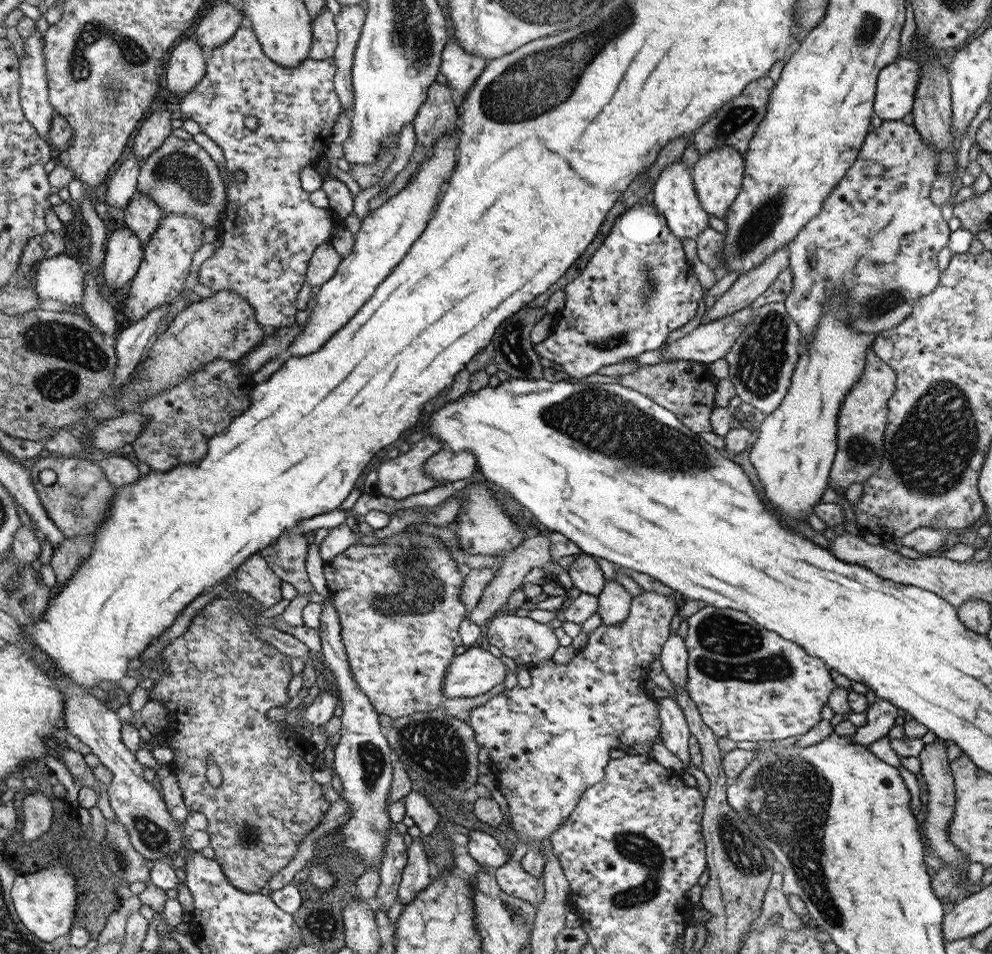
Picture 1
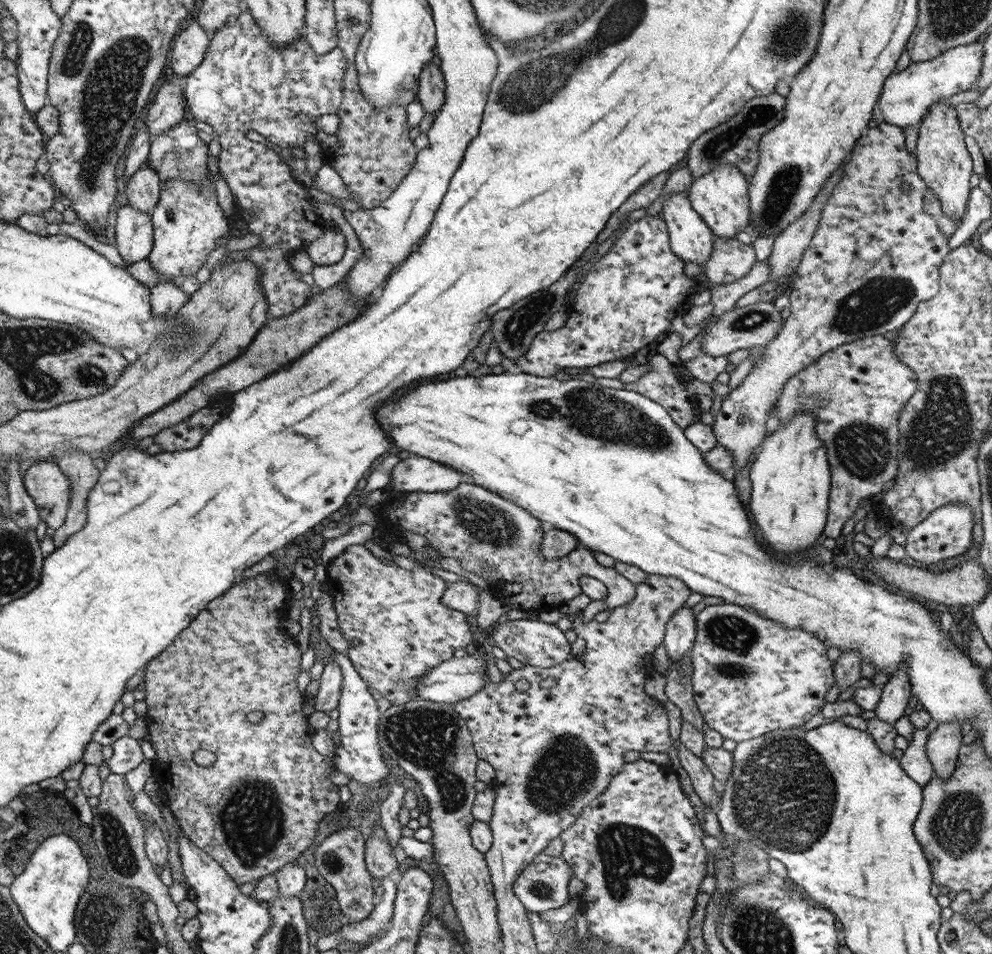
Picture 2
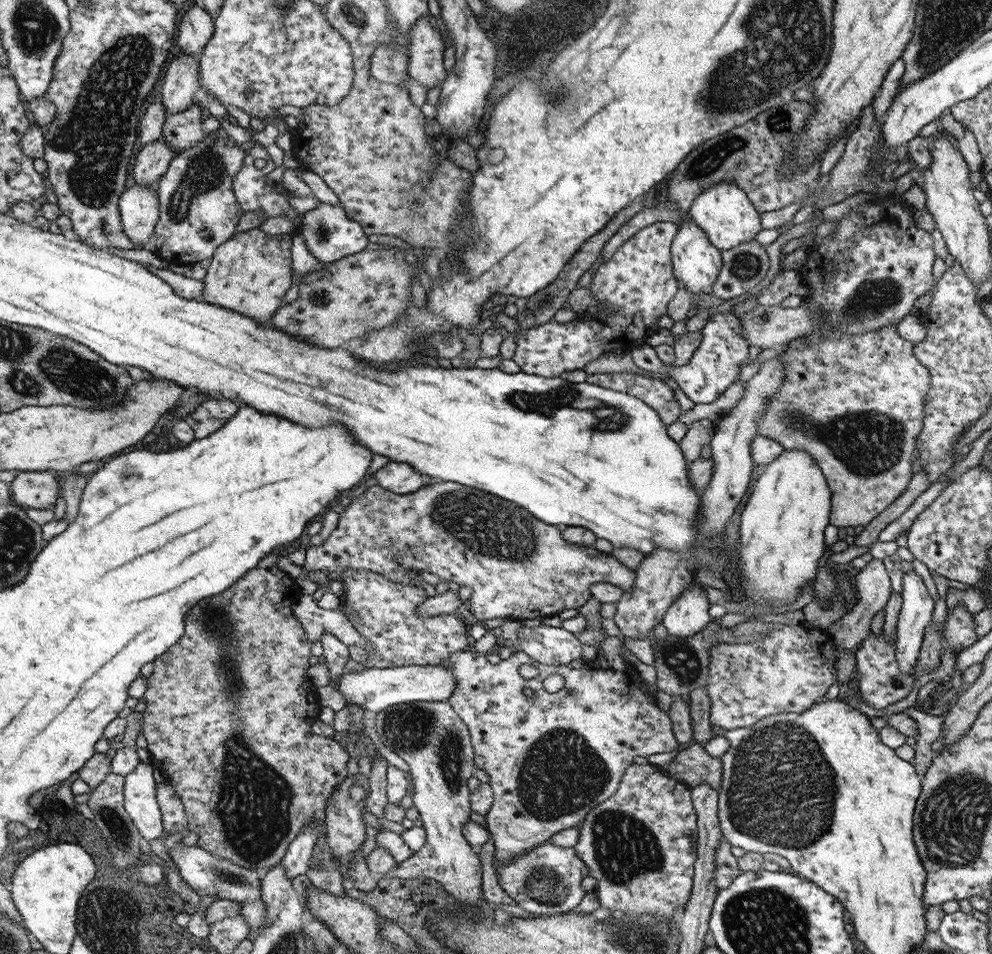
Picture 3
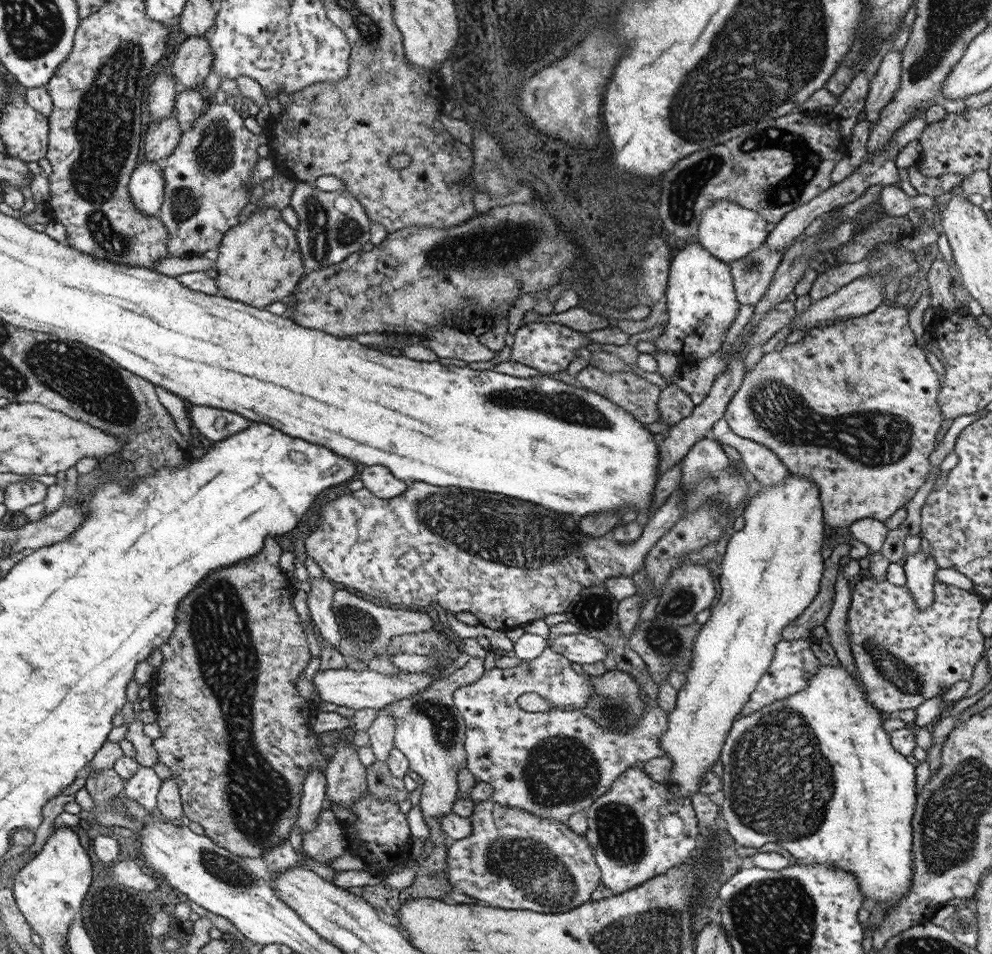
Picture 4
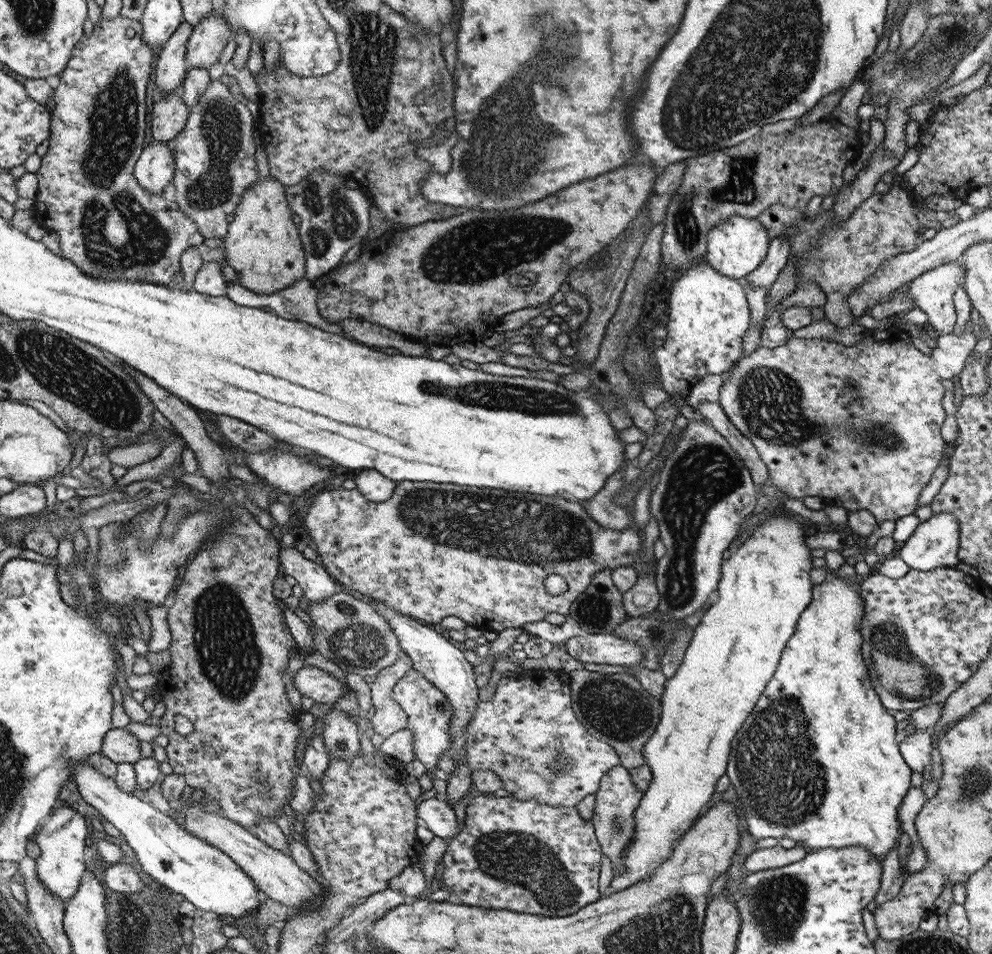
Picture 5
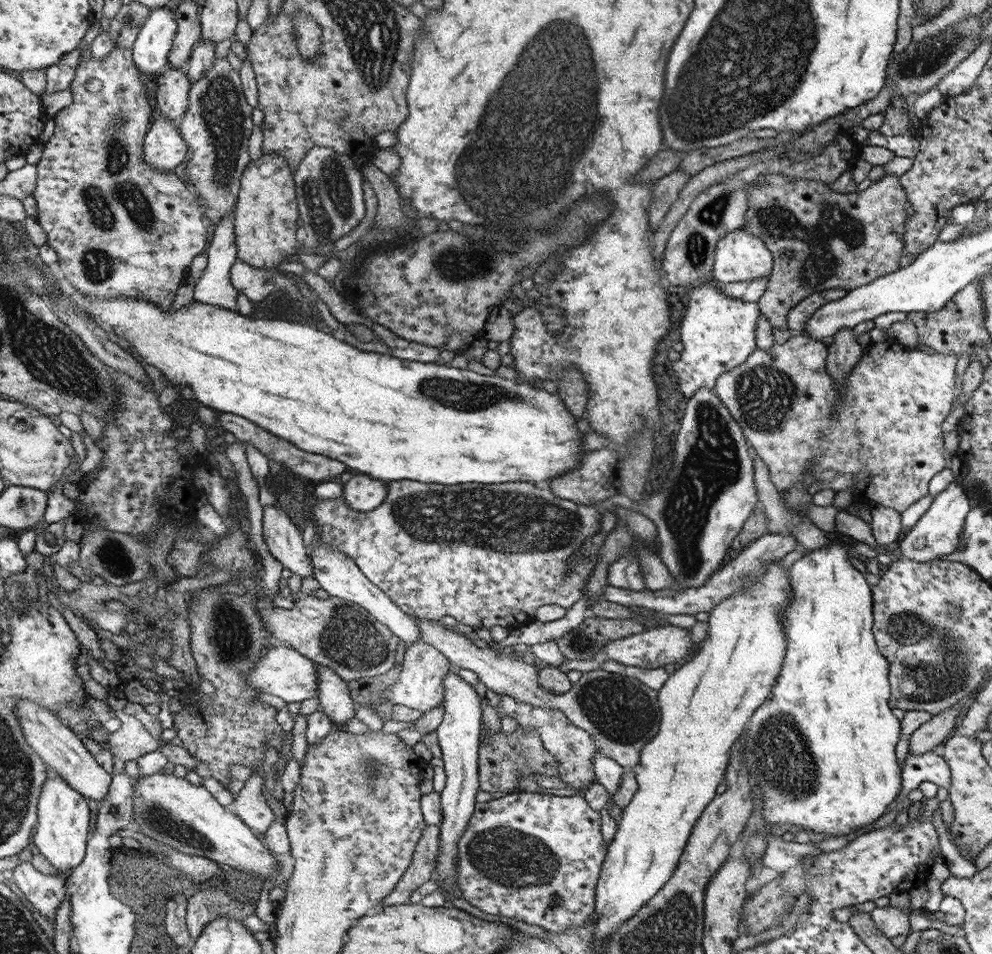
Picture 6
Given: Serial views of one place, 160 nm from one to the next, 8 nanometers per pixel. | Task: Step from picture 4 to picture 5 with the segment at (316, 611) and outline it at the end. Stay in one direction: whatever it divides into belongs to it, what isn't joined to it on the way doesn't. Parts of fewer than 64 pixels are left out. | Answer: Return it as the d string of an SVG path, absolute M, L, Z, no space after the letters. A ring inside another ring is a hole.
M283 544L279 551L285 575L294 576L304 591L303 603L314 604L316 602L318 604L334 596L337 582L319 561L306 559L303 552L298 551L296 547Z

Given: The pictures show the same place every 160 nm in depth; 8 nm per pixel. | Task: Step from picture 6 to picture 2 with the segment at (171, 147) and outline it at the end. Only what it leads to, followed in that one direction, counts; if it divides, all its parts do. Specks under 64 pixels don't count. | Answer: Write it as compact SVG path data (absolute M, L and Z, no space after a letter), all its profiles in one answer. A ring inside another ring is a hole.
M132 205L117 211L115 226L116 246L122 259L129 264L148 260L153 250L155 234L152 216Z

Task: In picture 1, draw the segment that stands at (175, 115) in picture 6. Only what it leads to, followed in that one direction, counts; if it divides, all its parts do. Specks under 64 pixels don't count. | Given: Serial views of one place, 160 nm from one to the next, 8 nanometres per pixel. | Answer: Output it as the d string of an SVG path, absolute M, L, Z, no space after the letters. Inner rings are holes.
M135 196L127 202L123 212L119 215L120 222L126 224L142 240L144 246L147 240L150 240L157 231L160 219L165 212L150 198L150 196Z

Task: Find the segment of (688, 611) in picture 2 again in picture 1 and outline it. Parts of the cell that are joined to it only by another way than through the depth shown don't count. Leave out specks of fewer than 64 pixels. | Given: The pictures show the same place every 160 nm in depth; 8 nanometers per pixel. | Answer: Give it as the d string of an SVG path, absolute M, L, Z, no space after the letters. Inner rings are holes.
M672 634L663 645L659 658L662 663L662 669L664 669L672 684L674 686L681 686L686 690L688 656L684 638L680 634Z

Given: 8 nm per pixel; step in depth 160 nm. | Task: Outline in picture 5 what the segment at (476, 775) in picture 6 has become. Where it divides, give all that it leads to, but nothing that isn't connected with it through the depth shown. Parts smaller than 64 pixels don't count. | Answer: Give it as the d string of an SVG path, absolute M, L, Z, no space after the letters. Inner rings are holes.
M365 597L364 601L378 611L378 615L388 620L398 636L402 651L412 660L413 669L433 682L445 693L453 708L450 721L450 737L452 746L450 754L456 760L455 772L449 774L446 794L449 804L454 804L469 793L473 783L474 770L487 770L495 772L502 779L502 788L520 800L536 799L542 804L553 807L576 806L588 794L597 792L600 781L605 772L621 765L618 753L606 743L586 732L578 719L571 702L572 678L562 672L552 670L526 671L501 679L498 683L494 697L488 701L480 701L478 687L476 687L473 667L464 657L464 650L460 650L453 641L439 628L430 629L426 624L420 623L406 614L386 606L380 600L371 600Z

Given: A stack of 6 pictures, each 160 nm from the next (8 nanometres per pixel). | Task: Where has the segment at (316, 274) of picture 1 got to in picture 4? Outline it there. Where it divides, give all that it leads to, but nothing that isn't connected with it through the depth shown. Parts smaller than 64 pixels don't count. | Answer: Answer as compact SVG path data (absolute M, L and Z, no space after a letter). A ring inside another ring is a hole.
M296 184L289 203L299 216L297 237L310 272L341 263L368 242L371 220L363 204L348 191L322 192L311 184Z

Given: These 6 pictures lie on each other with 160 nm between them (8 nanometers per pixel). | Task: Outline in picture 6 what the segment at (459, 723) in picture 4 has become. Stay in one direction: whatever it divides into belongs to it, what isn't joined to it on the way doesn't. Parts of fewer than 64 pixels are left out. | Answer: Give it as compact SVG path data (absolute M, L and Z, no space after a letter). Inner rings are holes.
M418 642L408 645L405 651L402 672L398 683L383 692L384 698L388 698L395 705L404 705L410 709L416 709L428 713L436 708L445 698L446 673L450 671L450 660L436 647L430 644Z

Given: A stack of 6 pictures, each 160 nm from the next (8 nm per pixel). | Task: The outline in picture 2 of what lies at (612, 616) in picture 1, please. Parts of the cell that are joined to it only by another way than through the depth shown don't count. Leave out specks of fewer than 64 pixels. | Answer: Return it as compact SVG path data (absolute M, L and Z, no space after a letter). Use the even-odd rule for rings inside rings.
M465 481L451 491L406 493L402 494L402 501L397 508L393 508L388 501L376 507L378 520L387 524L387 530L390 530L382 530L386 533L388 546L394 548L393 539L405 536L403 530L420 534L439 556L458 558L464 570L489 580L492 594L502 603L514 605L521 611L540 615L559 609L559 605L582 593L579 586L582 575L604 583L608 597L602 602L606 604L606 610L626 606L636 595L633 582L614 567L598 563L588 548L579 547L561 557L547 559L541 553L544 523L517 504L481 485Z

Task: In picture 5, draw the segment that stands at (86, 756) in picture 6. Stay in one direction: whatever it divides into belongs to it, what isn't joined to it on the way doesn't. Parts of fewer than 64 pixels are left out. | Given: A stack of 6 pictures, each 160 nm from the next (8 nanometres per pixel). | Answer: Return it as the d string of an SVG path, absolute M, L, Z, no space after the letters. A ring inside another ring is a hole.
M87 760L71 768L71 780L76 782L82 798L120 830L136 852L142 870L156 878L156 882L178 892L181 899L189 900L197 909L220 916L240 918L259 909L260 890L225 852L192 836L176 819L164 815L151 802L120 790L112 777L96 770Z

